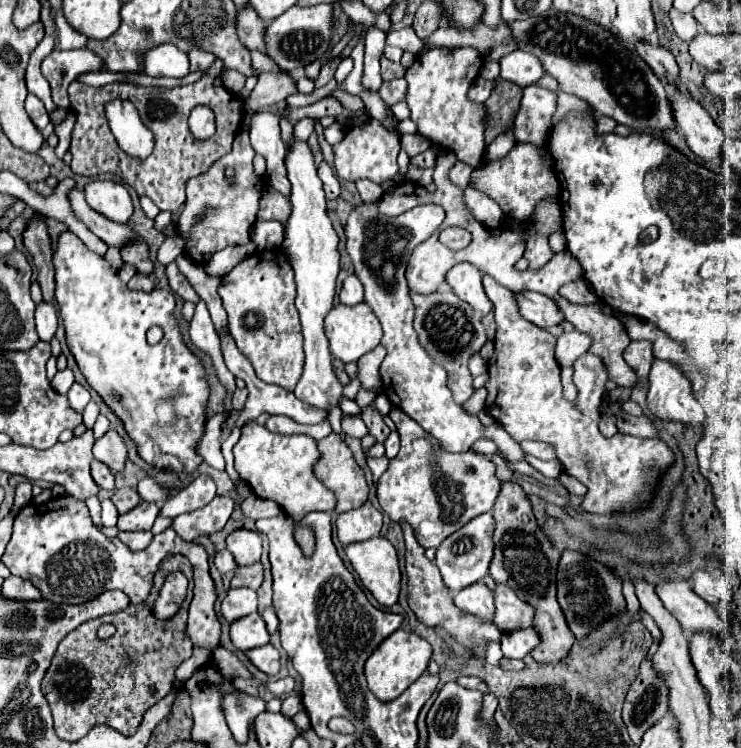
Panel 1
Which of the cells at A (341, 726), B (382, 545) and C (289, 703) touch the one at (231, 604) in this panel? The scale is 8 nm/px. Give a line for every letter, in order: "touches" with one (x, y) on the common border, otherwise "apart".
A: apart
B: apart
C: apart

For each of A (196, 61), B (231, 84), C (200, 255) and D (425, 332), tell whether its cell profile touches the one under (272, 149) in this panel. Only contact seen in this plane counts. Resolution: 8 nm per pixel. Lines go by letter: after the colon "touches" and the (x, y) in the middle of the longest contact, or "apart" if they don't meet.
A: apart
B: apart
C: touches (250, 141)
D: apart

